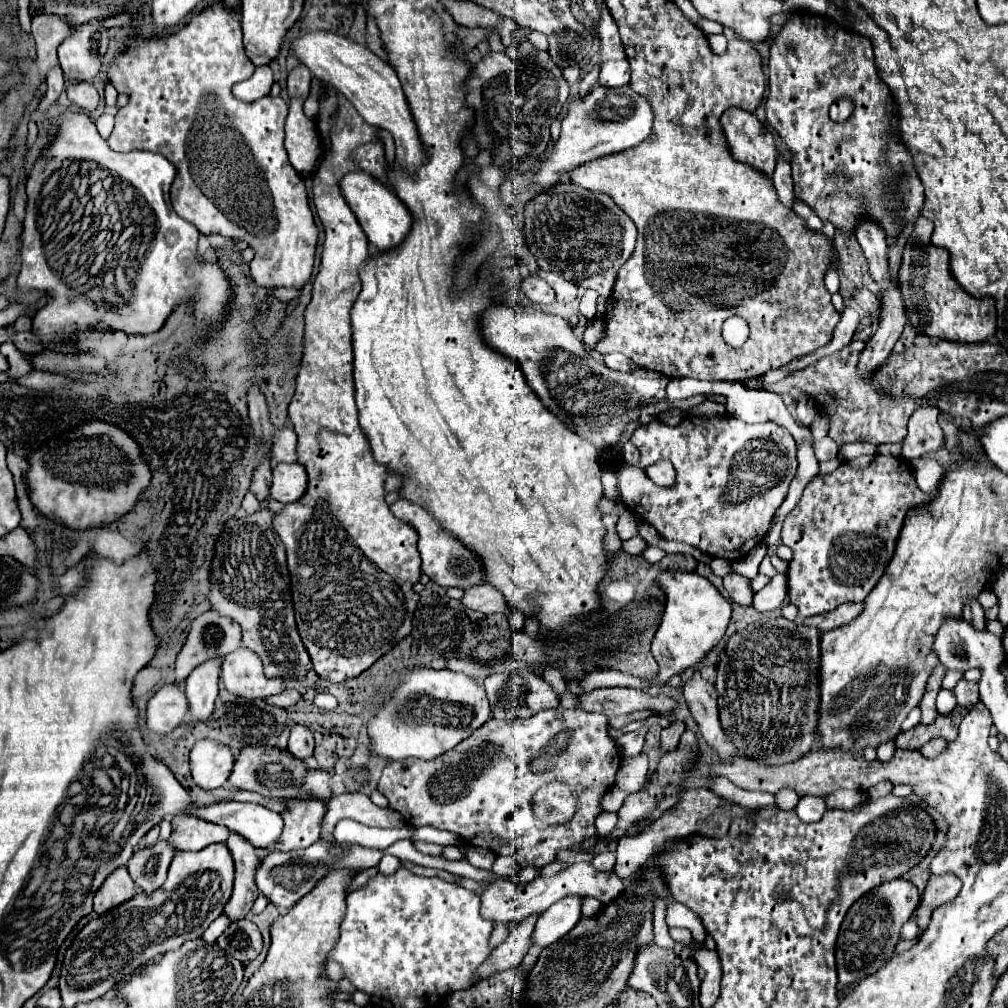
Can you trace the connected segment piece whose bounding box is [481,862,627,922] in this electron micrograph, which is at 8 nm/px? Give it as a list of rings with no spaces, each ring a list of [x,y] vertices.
[[[579,862],[569,866],[565,872],[553,876],[553,878],[545,878],[539,876],[535,878],[531,884],[523,884],[517,886],[511,880],[497,880],[493,882],[481,896],[481,910],[485,918],[491,918],[493,922],[519,922],[519,918],[527,918],[527,914],[535,914],[535,912],[545,912],[553,902],[561,900],[567,894],[581,894],[581,896],[591,896],[601,900],[603,906],[611,904],[613,900],[617,900],[623,892],[627,892],[627,884],[615,876],[613,872],[599,872],[595,870],[589,862]]]

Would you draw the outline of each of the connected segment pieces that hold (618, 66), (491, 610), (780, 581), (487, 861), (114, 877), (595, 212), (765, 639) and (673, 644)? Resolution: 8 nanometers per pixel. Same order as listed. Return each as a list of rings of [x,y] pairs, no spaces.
[[[611,60],[605,62],[599,74],[599,84],[601,86],[625,86],[629,82],[629,66],[627,60]]]
[[[491,584],[471,586],[471,590],[467,590],[463,596],[463,604],[483,614],[499,614],[499,612],[509,614],[511,612],[505,596]]]
[[[777,574],[771,582],[753,596],[753,606],[759,612],[771,612],[779,608],[787,598],[787,576]]]
[[[469,846],[465,858],[467,858],[475,868],[483,868],[483,870],[489,870],[491,864],[493,864],[493,852],[491,852],[491,850],[483,850],[483,848],[473,848],[473,846]]]
[[[119,866],[105,878],[101,888],[93,894],[93,908],[97,914],[103,914],[113,906],[119,906],[119,902],[133,898],[135,892],[137,892],[137,886],[129,876],[127,866]]]
[[[559,182],[525,204],[525,242],[541,270],[555,270],[577,286],[609,296],[621,264],[635,248],[637,230],[631,218],[615,202],[571,182]]]
[[[783,616],[775,618],[761,618],[755,624],[739,628],[725,646],[725,652],[717,664],[717,706],[719,706],[719,720],[731,744],[745,754],[747,758],[763,764],[763,766],[779,766],[787,762],[795,762],[797,758],[805,756],[819,740],[819,664],[821,664],[821,650],[819,650],[819,632],[811,626],[805,626],[799,620],[787,620]]]
[[[665,570],[655,578],[655,584],[665,594],[665,612],[661,626],[651,642],[651,654],[659,664],[655,684],[663,686],[671,680],[671,676],[703,660],[705,654],[721,640],[731,618],[731,604],[727,598],[719,594],[719,590],[707,578],[695,572]]]

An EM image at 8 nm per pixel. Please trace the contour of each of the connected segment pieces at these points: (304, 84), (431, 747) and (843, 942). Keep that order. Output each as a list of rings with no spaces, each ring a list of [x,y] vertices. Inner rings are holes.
[[[305,66],[293,68],[293,72],[289,72],[289,78],[287,78],[287,96],[289,98],[307,98],[309,82],[311,82],[311,72]]]
[[[411,666],[391,698],[367,722],[369,746],[377,756],[391,760],[423,758],[431,760],[455,748],[491,718],[485,688],[473,678],[449,670]]]
[[[901,878],[887,882],[885,886],[877,886],[869,896],[857,900],[839,930],[837,946],[835,946],[835,960],[837,960],[837,974],[839,986],[847,982],[863,980],[875,974],[887,960],[893,956],[893,948],[899,942],[899,930],[905,920],[911,918],[919,904],[919,892],[911,882]]]

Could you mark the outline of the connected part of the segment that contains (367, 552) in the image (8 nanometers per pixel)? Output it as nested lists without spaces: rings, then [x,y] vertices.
[[[325,86],[319,96],[319,114],[315,116],[315,126],[325,144],[323,160],[319,162],[313,178],[313,202],[325,230],[325,244],[321,268],[313,282],[311,302],[305,308],[303,358],[299,364],[295,396],[289,404],[289,418],[299,436],[297,460],[305,466],[309,484],[303,498],[285,504],[283,510],[275,514],[273,528],[287,548],[287,568],[293,578],[291,592],[297,628],[311,656],[313,670],[321,678],[343,682],[359,676],[411,632],[411,618],[417,606],[413,584],[421,576],[421,558],[417,550],[417,530],[397,520],[383,500],[387,494],[385,480],[389,470],[373,458],[369,440],[359,426],[353,384],[353,338],[349,314],[359,294],[359,268],[369,258],[369,242],[355,214],[349,210],[339,182],[343,174],[359,170],[359,164],[353,158],[355,148],[381,140],[381,128],[367,124],[351,102],[333,86]]]

